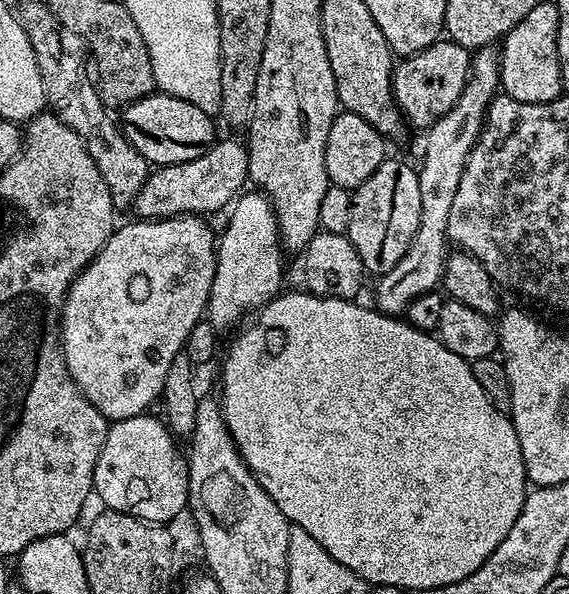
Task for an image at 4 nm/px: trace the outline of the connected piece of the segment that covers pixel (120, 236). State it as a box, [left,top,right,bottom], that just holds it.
[58,214,217,422]

